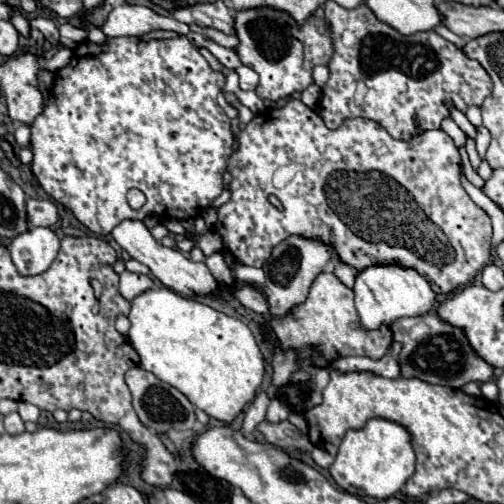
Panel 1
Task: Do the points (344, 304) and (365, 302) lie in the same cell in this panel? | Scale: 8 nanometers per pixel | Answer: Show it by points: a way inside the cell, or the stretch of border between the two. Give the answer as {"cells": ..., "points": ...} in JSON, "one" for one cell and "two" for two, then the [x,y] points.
{"cells":"two","points":[[352,289],[354,304],[359,316],[358,326],[368,330],[375,330],[383,325],[390,327]]}

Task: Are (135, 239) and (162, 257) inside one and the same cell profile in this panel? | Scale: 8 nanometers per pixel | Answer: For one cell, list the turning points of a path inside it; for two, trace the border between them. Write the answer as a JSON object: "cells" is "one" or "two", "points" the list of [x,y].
{"cells":"one","points":[[149,247]]}

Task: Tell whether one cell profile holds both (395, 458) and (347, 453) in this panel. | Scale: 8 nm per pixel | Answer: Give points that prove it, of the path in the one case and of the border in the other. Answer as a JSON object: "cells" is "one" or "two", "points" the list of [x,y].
{"cells":"one","points":[[372,456]]}

